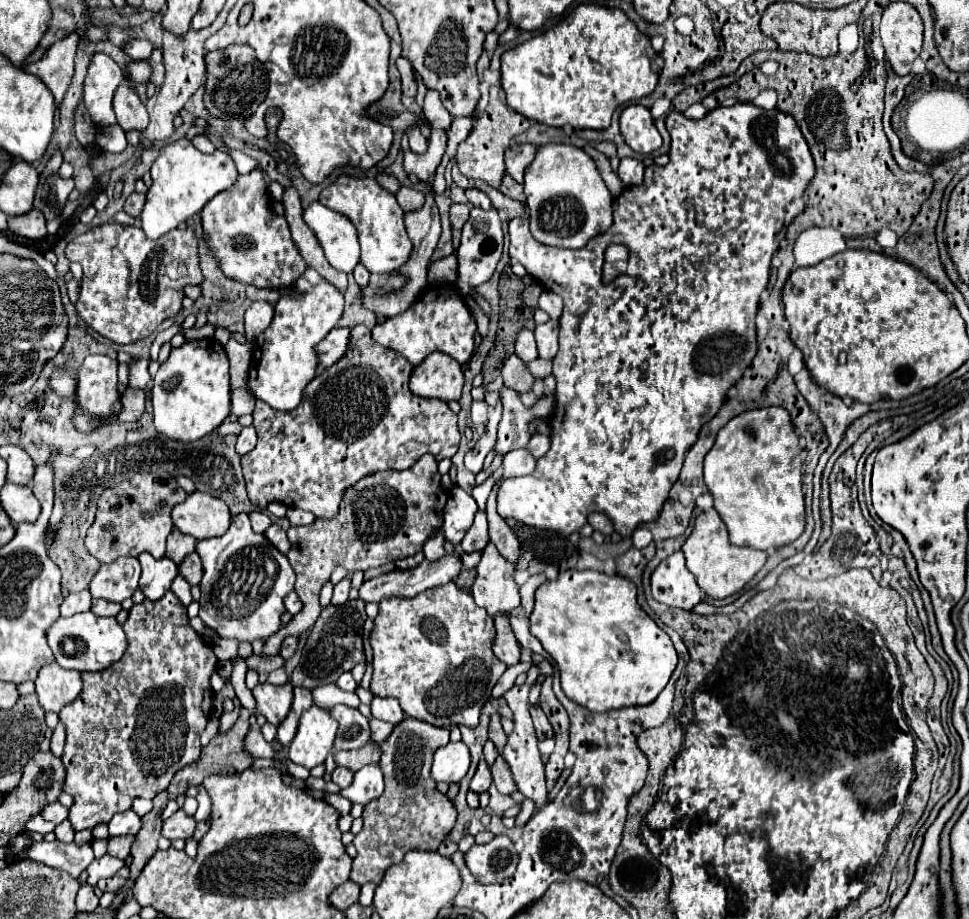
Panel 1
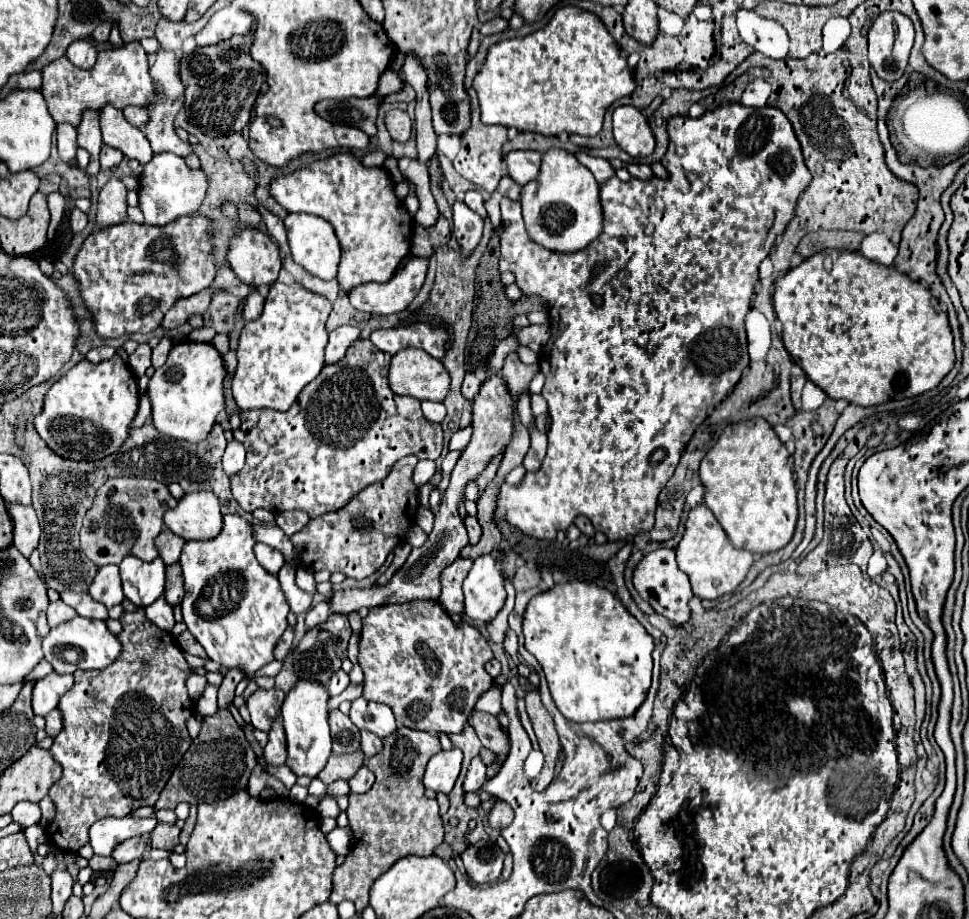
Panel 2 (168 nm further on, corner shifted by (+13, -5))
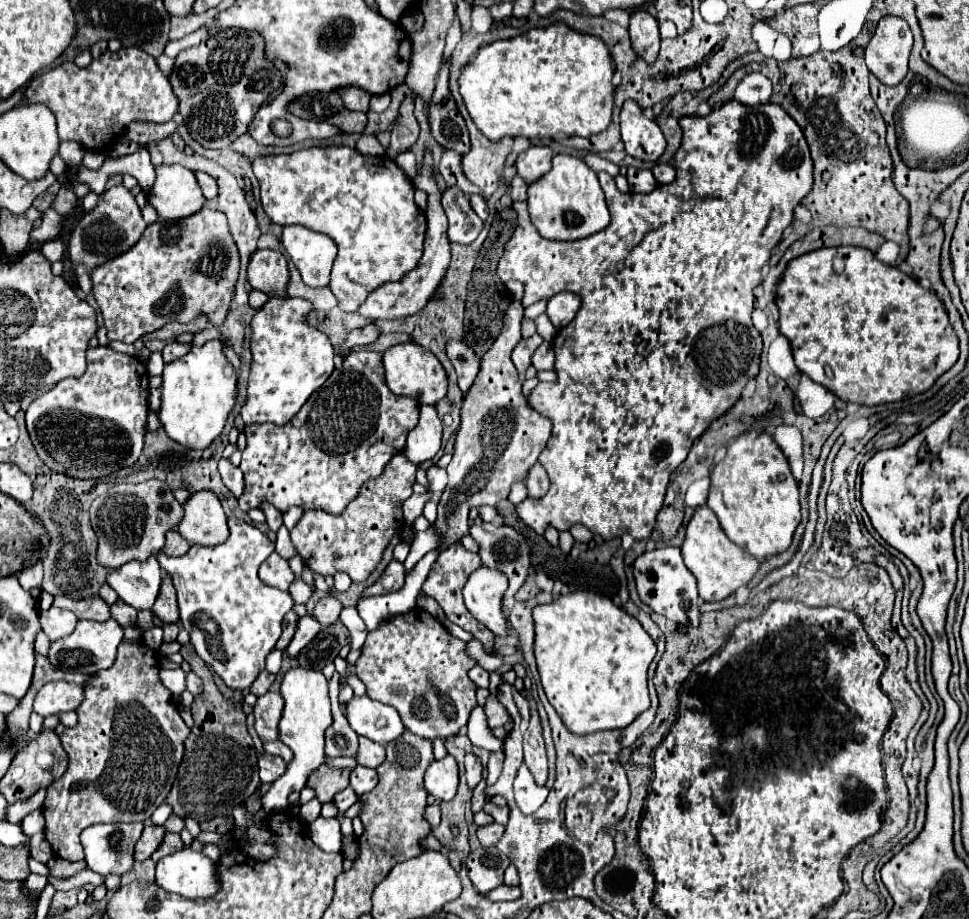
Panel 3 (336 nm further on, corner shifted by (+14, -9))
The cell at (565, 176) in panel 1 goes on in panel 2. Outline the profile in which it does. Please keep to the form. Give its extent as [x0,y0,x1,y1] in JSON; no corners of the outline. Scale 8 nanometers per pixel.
[520,148,602,252]

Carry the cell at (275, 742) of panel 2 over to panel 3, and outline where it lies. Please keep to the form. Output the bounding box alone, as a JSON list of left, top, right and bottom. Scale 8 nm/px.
[259,752,287,784]

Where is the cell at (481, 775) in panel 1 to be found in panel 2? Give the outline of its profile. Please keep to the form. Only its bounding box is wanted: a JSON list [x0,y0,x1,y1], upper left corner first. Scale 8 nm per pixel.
[464,758,486,792]

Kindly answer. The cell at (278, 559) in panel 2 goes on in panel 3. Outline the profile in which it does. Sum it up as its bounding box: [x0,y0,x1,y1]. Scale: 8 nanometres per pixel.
[259,552,295,592]

